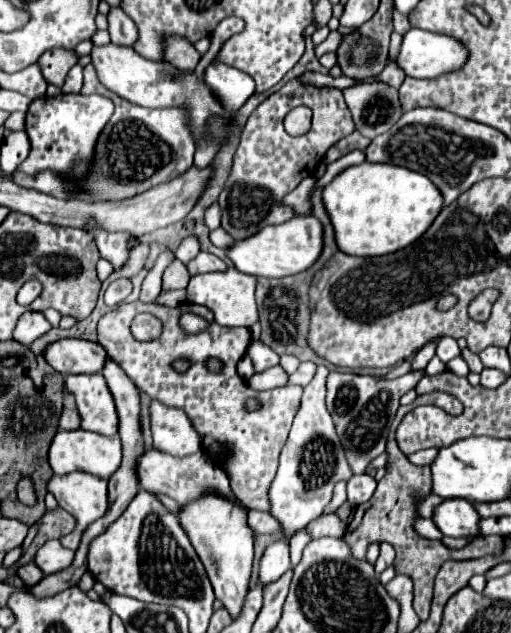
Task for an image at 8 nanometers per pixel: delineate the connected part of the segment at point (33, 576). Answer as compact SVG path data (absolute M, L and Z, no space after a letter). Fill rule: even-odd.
M31 562L31 564L25 564L25 566L21 566L19 568L19 572L17 572L21 578L23 578L23 582L27 584L27 588L31 588L31 586L35 586L41 578L43 578L43 572L39 570L39 566L35 564L35 562Z

